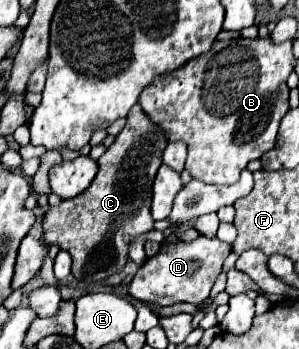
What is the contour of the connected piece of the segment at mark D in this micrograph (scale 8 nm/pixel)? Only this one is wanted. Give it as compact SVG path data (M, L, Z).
M199 235L191 243L165 241L161 245L161 251L157 255L153 255L151 259L147 259L141 265L141 269L135 273L135 277L129 285L129 295L135 299L151 301L155 305L175 305L181 301L199 305L209 297L209 291L211 291L213 283L217 281L217 277L221 273L221 265L229 253L231 253L231 245L219 241L217 237L207 239L207 237Z

